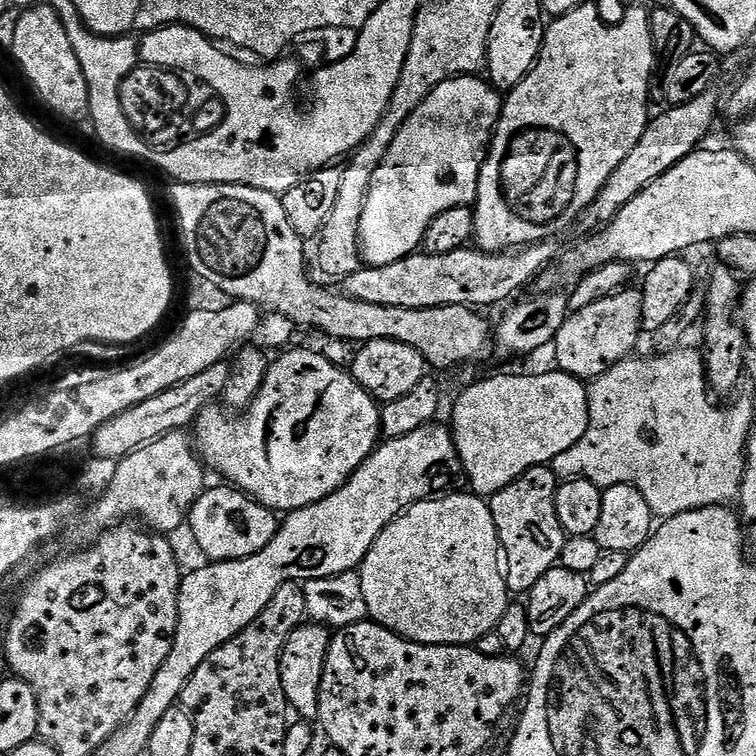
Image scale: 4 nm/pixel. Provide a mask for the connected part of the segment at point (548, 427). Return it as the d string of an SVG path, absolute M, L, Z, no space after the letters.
M553 370L553 372L540 372L537 376L492 376L489 380L480 380L477 384L472 384L460 397L456 400L456 405L452 408L452 421L450 421L452 436L456 439L456 449L460 455L460 461L464 463L464 474L467 483L472 483L471 491L481 498L490 498L498 490L502 490L506 486L510 486L510 482L514 482L522 474L526 474L526 470L530 470L539 464L551 465L554 458L558 458L558 454L566 454L566 450L570 450L570 446L574 446L582 438L582 434L586 434L588 429L588 389L585 381L580 380L577 376L572 376L569 372Z

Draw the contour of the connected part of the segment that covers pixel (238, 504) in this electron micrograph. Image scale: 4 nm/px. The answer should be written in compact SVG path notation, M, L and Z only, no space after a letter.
M235 486L224 488L209 487L196 500L192 514L186 523L194 530L194 538L198 538L198 546L202 546L202 554L209 561L244 560L247 556L258 554L274 538L278 527L277 513L262 506L241 492Z

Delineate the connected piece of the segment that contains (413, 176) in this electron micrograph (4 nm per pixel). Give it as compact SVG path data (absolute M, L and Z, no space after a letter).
M476 74L455 76L433 88L392 141L371 178L362 212L361 257L369 267L413 255L438 214L475 203L481 166L502 107L501 93L480 78Z

